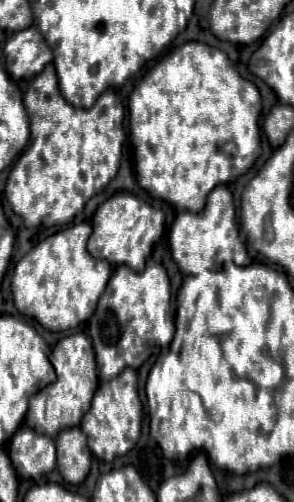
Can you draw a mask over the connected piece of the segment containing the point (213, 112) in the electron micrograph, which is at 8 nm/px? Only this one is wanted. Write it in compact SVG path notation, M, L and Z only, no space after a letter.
M185 42L183 46L175 48L171 54L167 54L141 82L139 86L131 92L129 96L129 130L131 130L131 144L135 148L135 170L137 170L137 182L141 188L145 188L153 198L159 198L159 200L165 200L169 202L171 206L175 206L175 210L183 212L199 212L203 210L205 206L205 200L207 200L207 194L219 186L219 184L227 184L227 182L233 182L235 178L239 178L241 174L245 174L253 164L255 160L259 158L261 154L261 130L259 130L259 116L261 116L261 96L259 96L259 90L253 82L245 80L237 70L235 66L231 64L229 56L219 50L219 48L213 48L209 44L203 44L203 42Z

